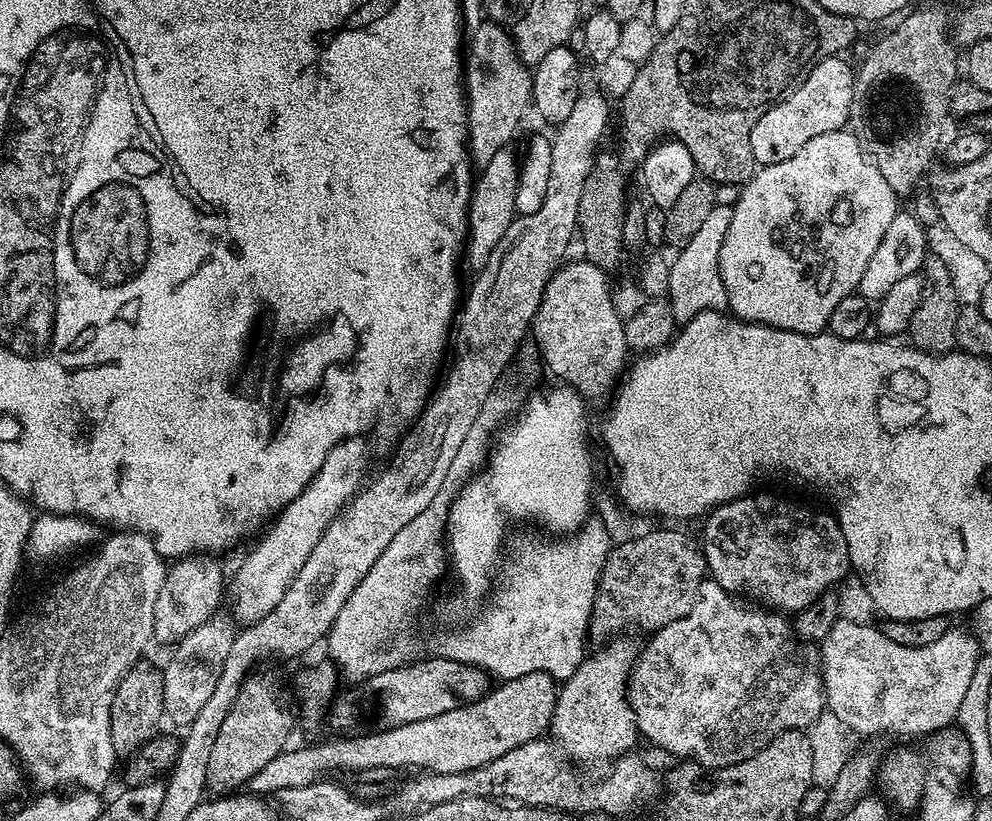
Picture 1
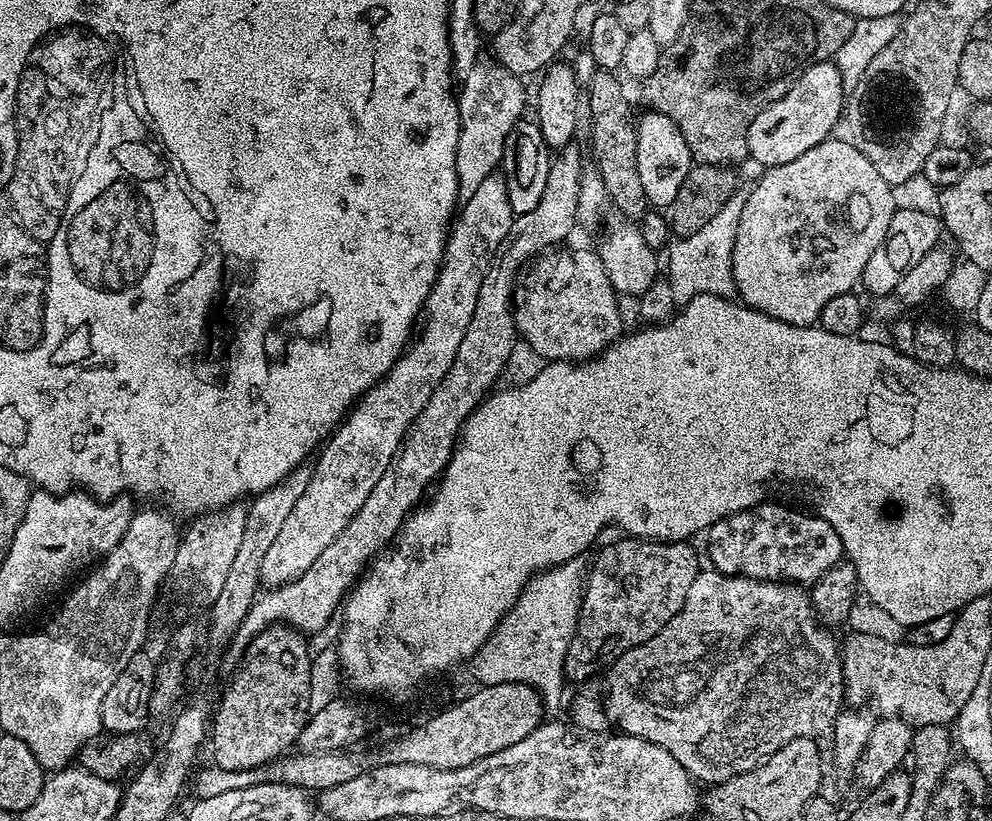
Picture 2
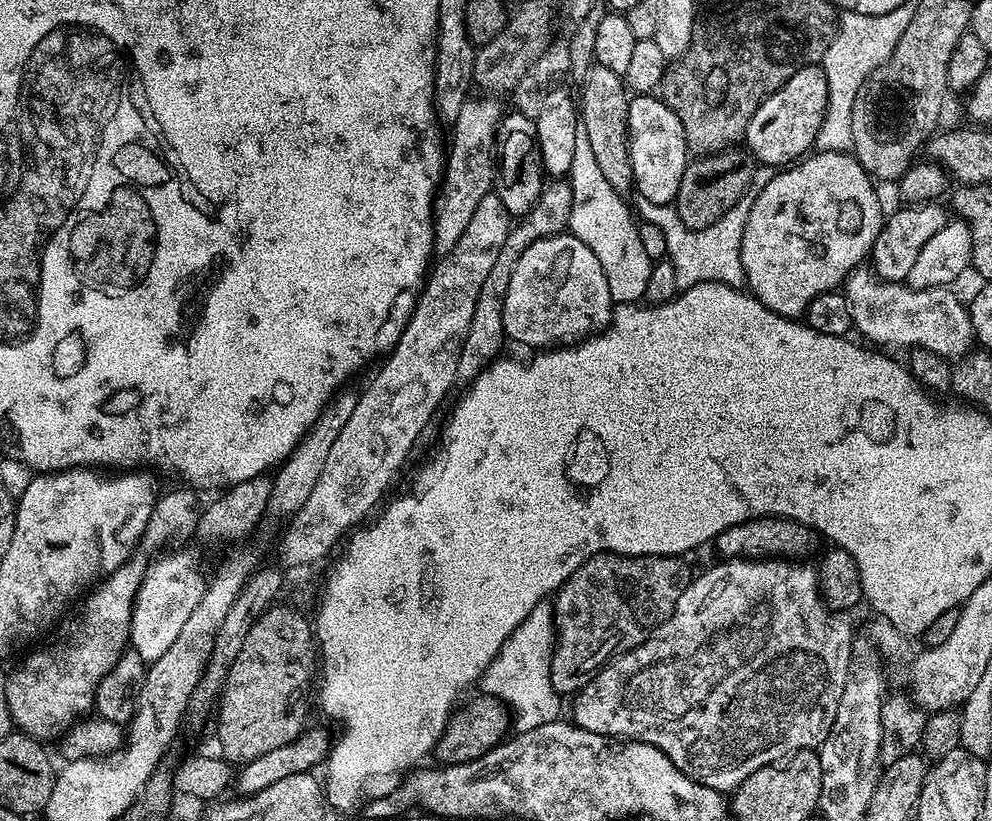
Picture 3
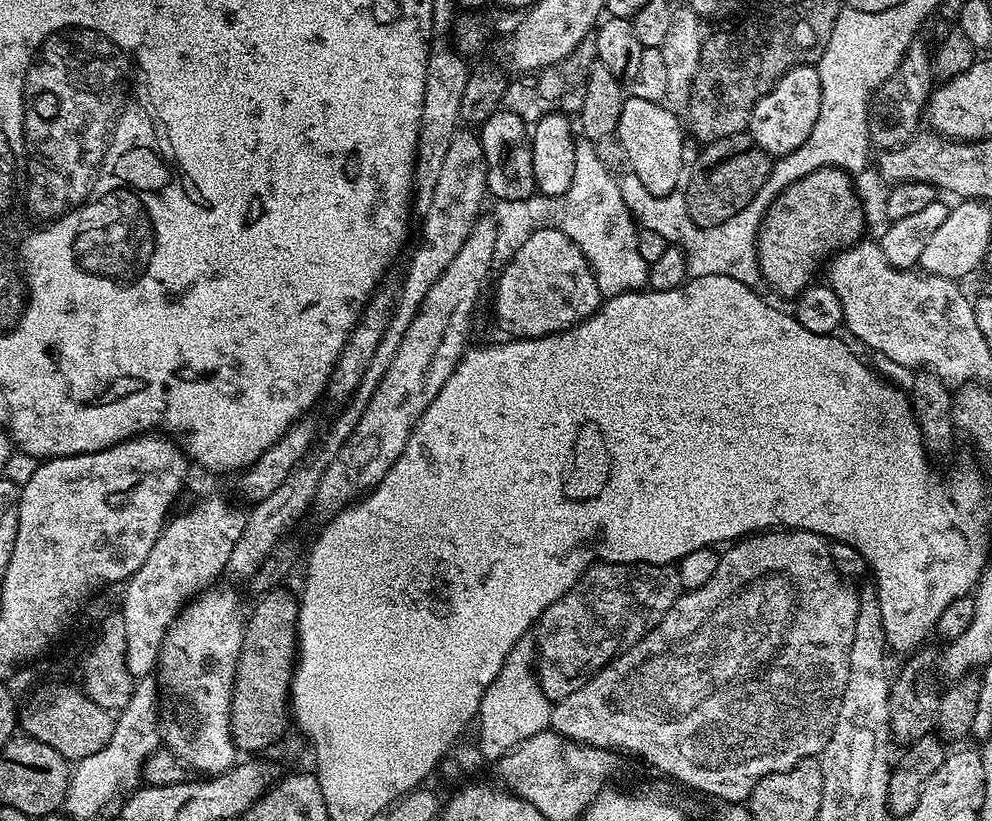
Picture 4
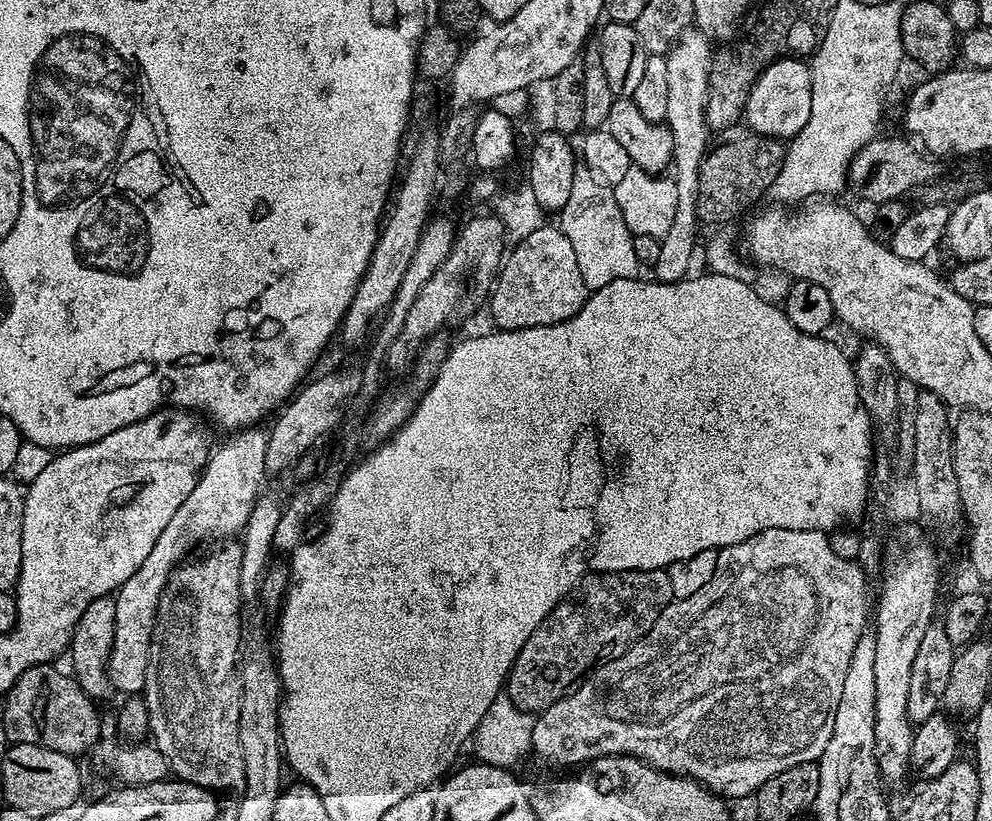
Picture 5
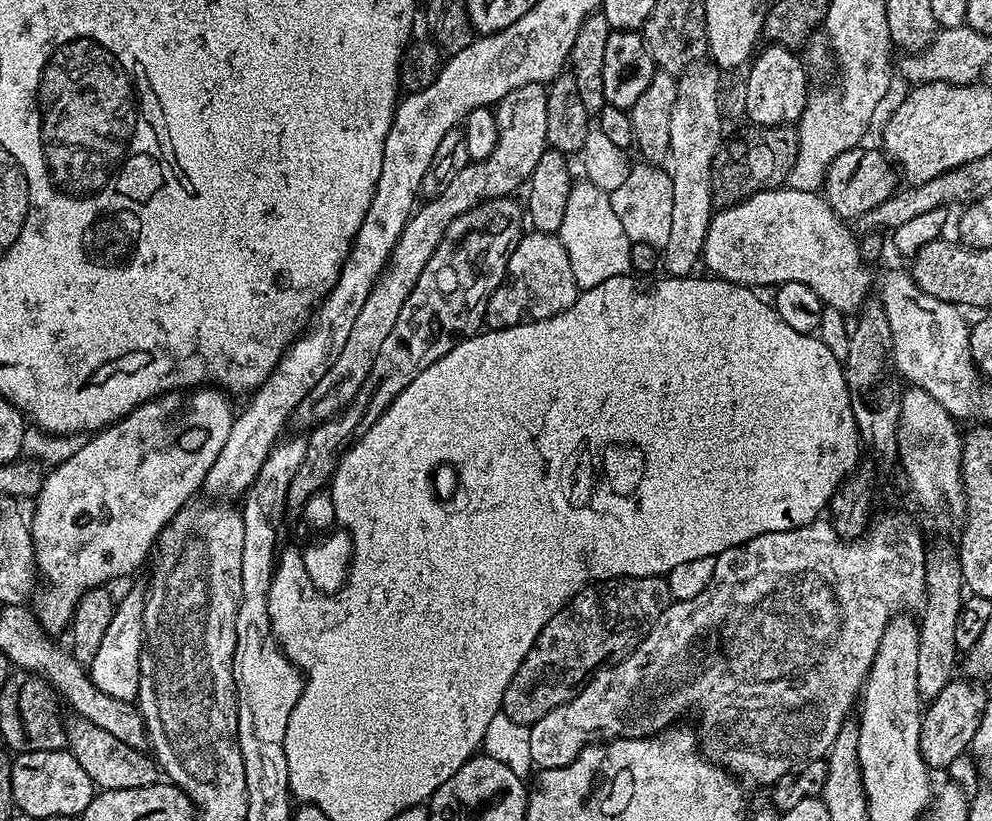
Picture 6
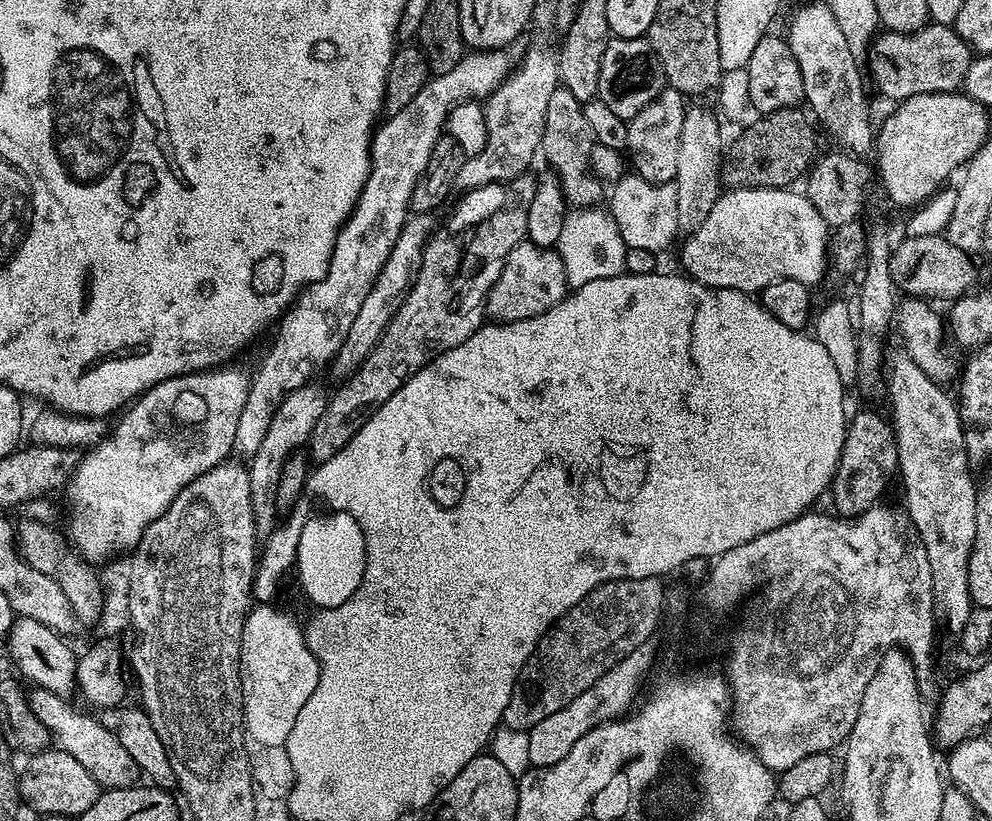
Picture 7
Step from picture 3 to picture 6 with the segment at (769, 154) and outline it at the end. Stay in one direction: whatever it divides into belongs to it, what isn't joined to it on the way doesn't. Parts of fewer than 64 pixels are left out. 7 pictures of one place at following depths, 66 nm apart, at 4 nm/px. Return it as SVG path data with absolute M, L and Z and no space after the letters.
M769 43L767 47L761 47L755 53L747 69L749 72L748 81L744 84L744 112L752 119L749 121L753 125L762 128L773 128L776 124L795 125L806 110L810 95L808 72L793 49L774 43Z

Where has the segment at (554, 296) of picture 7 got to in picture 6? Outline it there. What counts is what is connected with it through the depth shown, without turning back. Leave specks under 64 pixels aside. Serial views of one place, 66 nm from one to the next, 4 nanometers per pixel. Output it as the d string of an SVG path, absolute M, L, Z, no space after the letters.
M535 230L521 235L520 241L514 246L514 250L508 259L508 273L504 281L492 292L488 299L486 312L489 317L496 319L497 325L509 328L515 324L522 324L529 320L541 320L550 318L554 314L566 311L570 308L578 295L574 269L570 266L570 254L566 246L560 240L559 235L551 232L537 232Z

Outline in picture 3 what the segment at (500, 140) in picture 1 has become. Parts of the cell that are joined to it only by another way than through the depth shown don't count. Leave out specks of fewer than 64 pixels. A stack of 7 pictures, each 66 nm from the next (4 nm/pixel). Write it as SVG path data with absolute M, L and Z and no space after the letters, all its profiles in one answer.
M469 98L462 106L458 118L451 121L452 144L447 145L444 174L440 191L432 209L432 247L443 254L458 246L462 230L470 222L478 202L493 191L496 182L496 127L500 124L501 101L496 98Z

